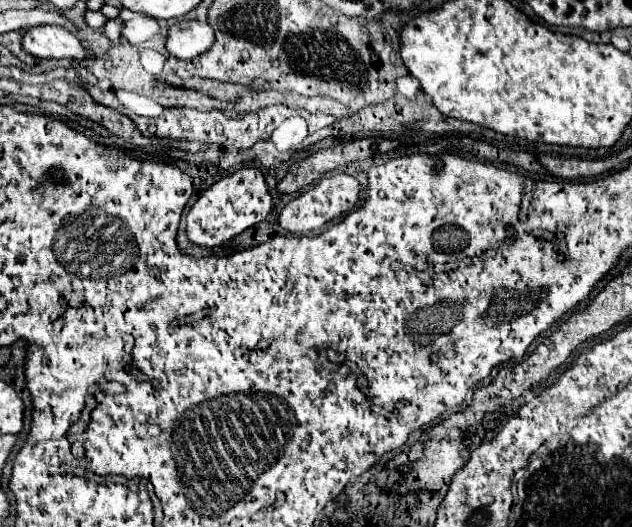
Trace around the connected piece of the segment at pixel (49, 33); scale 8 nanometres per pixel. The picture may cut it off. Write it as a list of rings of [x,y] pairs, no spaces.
[[[40,24],[26,28],[22,34],[22,48],[34,58],[74,58],[82,60],[86,48],[80,40],[62,26]]]

